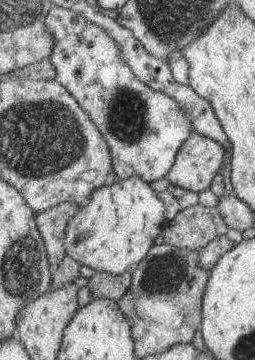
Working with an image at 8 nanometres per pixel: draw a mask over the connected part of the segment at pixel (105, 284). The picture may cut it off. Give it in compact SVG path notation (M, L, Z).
M128 269L122 274L111 272L98 272L88 280L88 287L92 292L92 298L110 297L119 302L127 294L133 281L133 269Z

